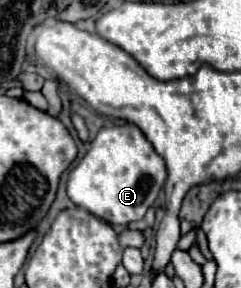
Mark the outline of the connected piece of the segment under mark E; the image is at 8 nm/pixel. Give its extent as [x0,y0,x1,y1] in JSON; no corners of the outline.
[67,123,167,225]

